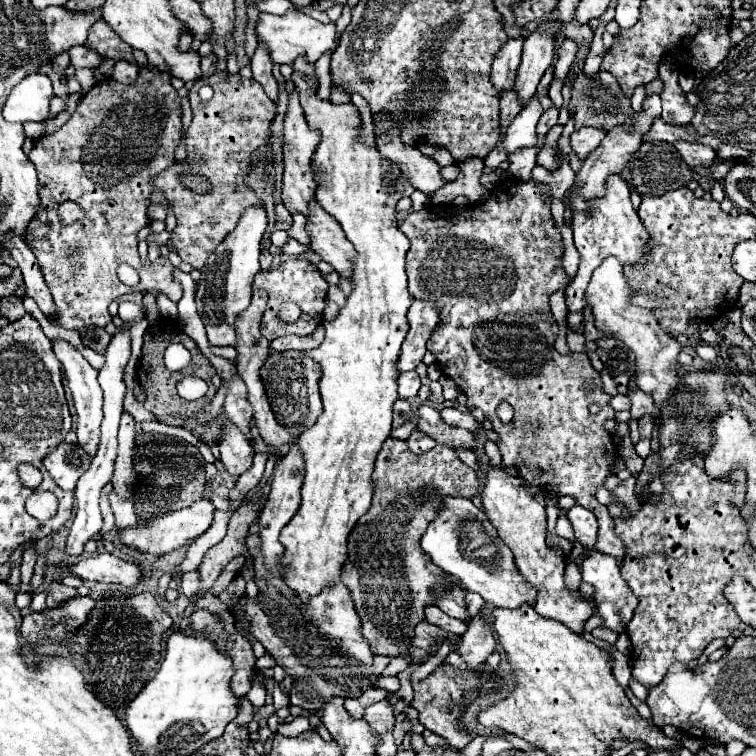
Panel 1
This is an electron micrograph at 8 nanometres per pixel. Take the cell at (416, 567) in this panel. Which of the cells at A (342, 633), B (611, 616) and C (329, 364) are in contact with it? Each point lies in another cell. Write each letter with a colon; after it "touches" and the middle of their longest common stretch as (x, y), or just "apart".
A: touches (359, 618)
B: apart
C: touches (365, 512)

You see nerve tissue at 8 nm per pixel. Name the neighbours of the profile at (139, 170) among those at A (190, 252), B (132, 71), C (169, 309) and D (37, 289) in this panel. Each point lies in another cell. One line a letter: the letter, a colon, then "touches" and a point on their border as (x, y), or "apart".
A: touches (158, 174)
B: touches (126, 83)
C: touches (166, 295)
D: touches (42, 274)

